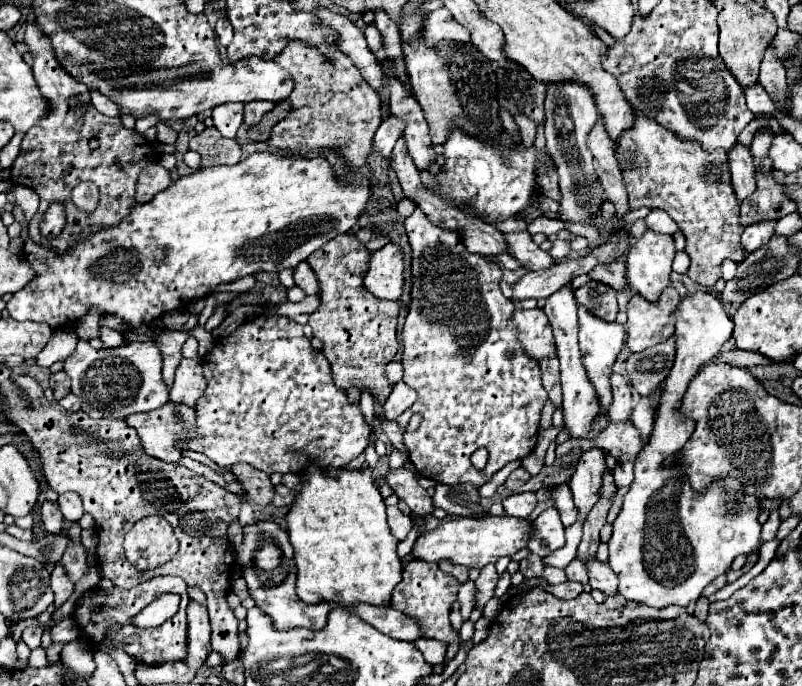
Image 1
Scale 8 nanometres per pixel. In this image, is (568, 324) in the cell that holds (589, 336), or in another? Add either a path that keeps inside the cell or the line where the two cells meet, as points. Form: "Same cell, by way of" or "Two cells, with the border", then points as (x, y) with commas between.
Two cells, with the border (577, 305), (579, 349), (582, 366), (586, 369), (588, 380), (594, 386), (601, 413)

